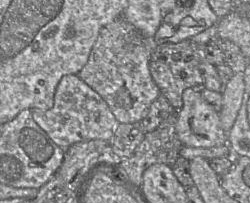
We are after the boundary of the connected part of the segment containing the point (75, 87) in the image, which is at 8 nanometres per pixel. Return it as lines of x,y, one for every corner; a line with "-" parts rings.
64,75
54,94
54,104
49,110
29,109
33,120
47,134
54,144
64,151
71,145
89,141
103,140
109,142
119,124
107,103
77,75

